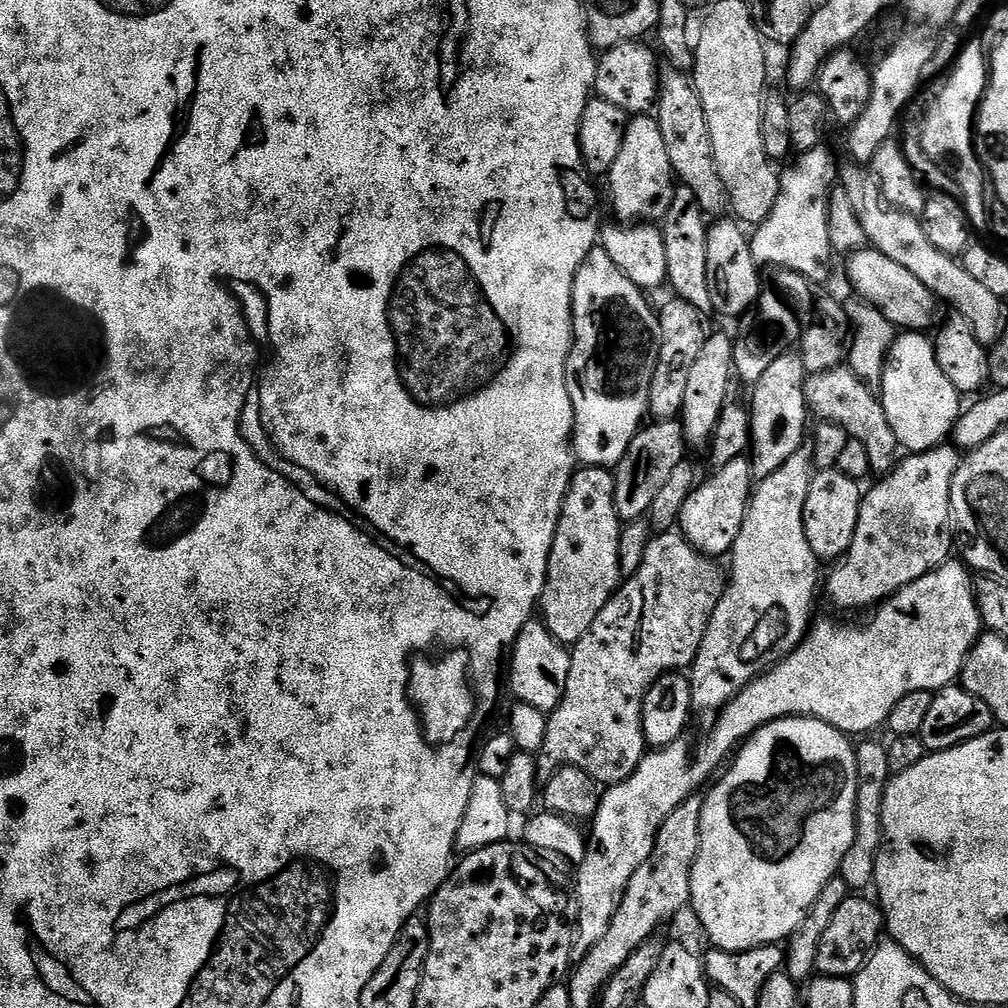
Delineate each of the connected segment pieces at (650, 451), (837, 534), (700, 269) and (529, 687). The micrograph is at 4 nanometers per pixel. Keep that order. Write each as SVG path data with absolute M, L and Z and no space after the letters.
M679 419L656 420L650 424L641 427L636 433L622 462L614 469L614 510L621 522L645 519L648 507L654 500L654 494L658 494L660 485L674 470L674 466L682 463L686 441Z
M838 470L817 471L808 483L804 507L804 533L817 561L835 562L850 550L850 542L854 542L854 530L858 526L858 510L862 499L860 487L857 481L851 480Z
M680 186L672 192L672 201L659 229L666 248L667 287L672 287L679 299L690 302L690 306L708 314L712 312L710 286L706 282L706 238L710 224L704 220L707 220L706 214L698 206L692 191Z
M536 618L529 619L522 626L522 630L516 634L516 642L510 648L510 664L512 669L507 669L506 684L512 687L515 699L526 706L534 706L534 710L542 710L545 714L552 713L562 702L562 694L566 690L566 678L570 674L570 662L572 653L565 645L562 645L548 632L548 628Z

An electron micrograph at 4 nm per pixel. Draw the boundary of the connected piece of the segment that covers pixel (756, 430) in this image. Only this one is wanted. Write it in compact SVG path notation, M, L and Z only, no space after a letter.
M792 350L787 352L778 354L762 373L762 378L758 378L758 382L750 388L750 469L757 481L774 474L774 470L778 470L778 466L782 466L782 462L786 462L786 458L793 456L806 442L804 431L810 421L808 403L804 398L806 373L797 353Z

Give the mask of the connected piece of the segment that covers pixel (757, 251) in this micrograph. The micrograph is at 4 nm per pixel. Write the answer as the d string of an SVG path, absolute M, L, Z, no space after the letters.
M814 147L799 157L800 164L789 163L783 173L778 176L778 185L774 204L768 217L751 233L750 243L752 256L757 265L773 264L776 270L788 269L806 277L815 285L823 285L828 276L828 267L831 266L834 253L830 246L830 230L828 229L828 200L830 188L827 184L837 179L837 165L832 165L832 156L828 152L820 152L819 147Z

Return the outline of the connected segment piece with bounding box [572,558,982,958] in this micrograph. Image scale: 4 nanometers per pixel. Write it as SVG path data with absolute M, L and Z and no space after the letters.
M956 558L949 559L948 563L941 564L910 586L898 590L869 616L872 617L865 624L835 624L832 620L820 620L816 624L815 621L794 651L772 665L757 680L751 680L729 704L719 709L715 717L716 725L697 746L693 756L688 753L683 739L675 740L665 748L649 751L641 758L640 765L628 780L611 785L601 795L598 810L590 821L592 836L590 832L584 855L578 861L580 869L576 872L574 896L576 892L576 900L580 903L580 920L578 916L572 945L573 957L585 956L605 933L630 878L634 876L634 870L638 870L638 866L650 858L660 827L667 816L693 795L697 791L696 787L704 783L720 763L723 765L724 758L739 749L748 737L762 726L773 724L775 720L784 720L788 716L810 716L845 734L883 729L890 718L890 710L894 710L894 706L898 706L906 694L934 693L940 688L949 687L959 677L966 654L982 632L980 612L975 607L974 584L972 588L967 570Z

